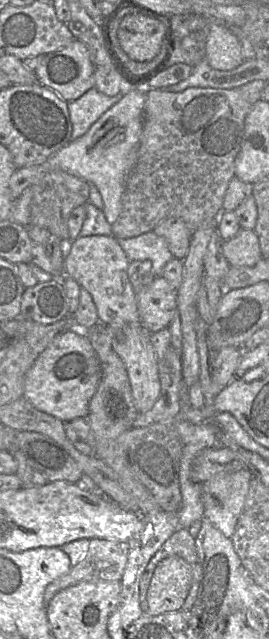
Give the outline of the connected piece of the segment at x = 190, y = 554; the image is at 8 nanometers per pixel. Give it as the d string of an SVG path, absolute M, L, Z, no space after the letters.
M180 528L152 557L141 577L139 583L139 600L144 614L147 607L147 591L153 573L161 561L171 556L181 557L193 568L192 585L181 611L190 612L196 601L199 584L202 579L202 566L196 547L196 539L191 536L188 529Z

